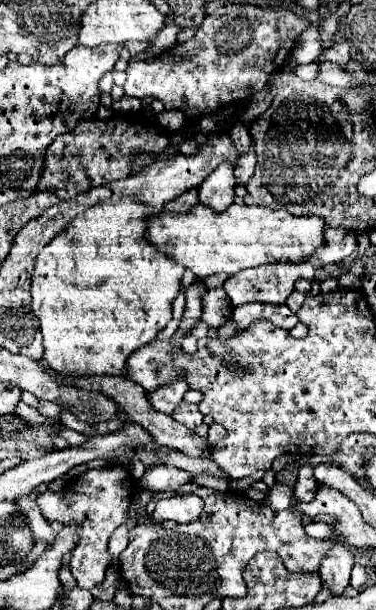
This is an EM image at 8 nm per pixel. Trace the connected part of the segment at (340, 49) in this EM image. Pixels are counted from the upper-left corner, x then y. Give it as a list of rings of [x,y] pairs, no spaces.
[[[336,42],[332,48],[322,50],[318,56],[318,62],[334,62],[340,68],[346,68],[346,64],[350,62],[350,54],[346,52],[348,42]]]

